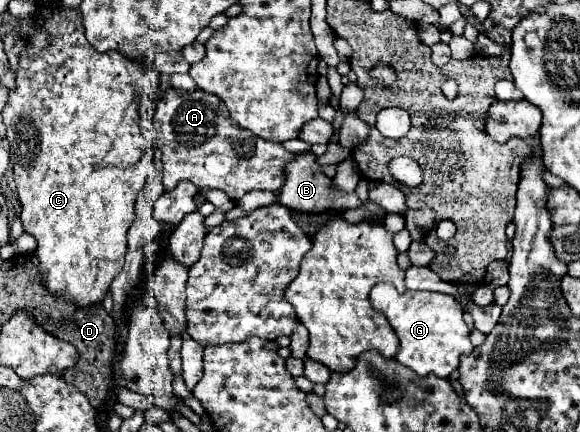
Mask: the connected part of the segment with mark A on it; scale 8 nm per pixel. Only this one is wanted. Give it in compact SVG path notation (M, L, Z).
M169 89L157 99L151 119L156 150L161 151L165 189L173 189L181 179L187 179L197 185L197 189L221 189L229 199L241 199L253 189L279 191L283 183L283 165L291 153L285 151L281 143L263 141L251 131L235 125L219 97L201 89Z

